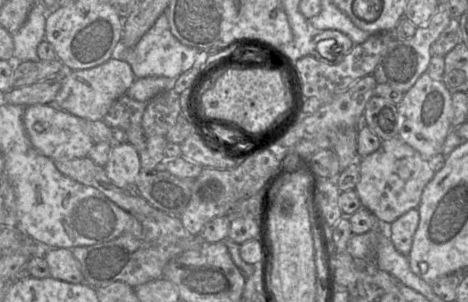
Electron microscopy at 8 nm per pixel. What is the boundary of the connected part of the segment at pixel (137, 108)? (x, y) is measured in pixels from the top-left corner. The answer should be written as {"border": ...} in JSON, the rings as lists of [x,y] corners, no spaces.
{"border":[[[124,94],[112,104],[102,121],[110,128],[119,128],[124,131],[132,125],[142,126],[146,105],[147,102],[139,102]]]}

